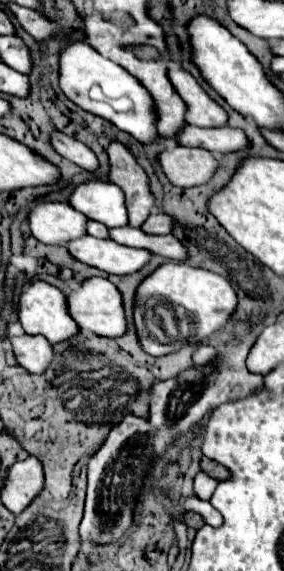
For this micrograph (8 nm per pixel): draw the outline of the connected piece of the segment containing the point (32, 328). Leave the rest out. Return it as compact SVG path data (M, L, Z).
M36 280L32 282L20 296L20 310L18 310L18 320L24 328L26 334L42 334L48 342L58 344L64 340L70 340L74 336L78 336L78 324L76 320L70 316L68 312L68 304L66 304L66 294L62 290L58 290L56 286Z

